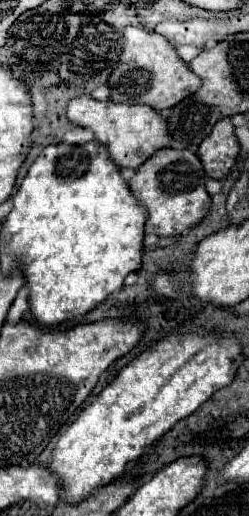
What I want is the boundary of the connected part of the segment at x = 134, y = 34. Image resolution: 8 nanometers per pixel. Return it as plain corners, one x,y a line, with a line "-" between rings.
125,27
123,35
125,35
125,43
119,63
115,71
111,71
107,81
113,103
149,105
161,111
177,105
181,99
197,91
197,87
201,85
199,79
187,69
187,63
183,63
177,57
175,47
163,35
139,27

